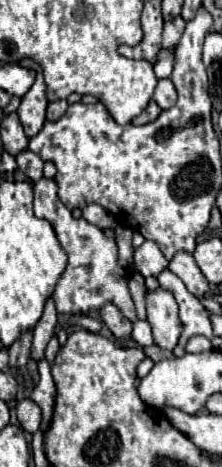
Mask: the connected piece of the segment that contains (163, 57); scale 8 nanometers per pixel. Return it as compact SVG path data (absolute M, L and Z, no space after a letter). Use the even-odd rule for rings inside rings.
M160 49L156 63L154 63L154 73L158 79L170 77L172 75L172 67L174 67L174 49Z

